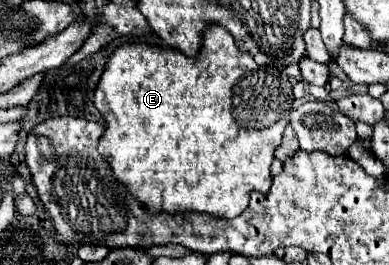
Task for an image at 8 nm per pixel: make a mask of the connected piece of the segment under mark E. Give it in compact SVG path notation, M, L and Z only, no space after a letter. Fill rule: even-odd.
M210 23L204 27L202 31L202 47L200 53L196 57L186 57L182 51L176 49L162 49L158 45L148 45L148 43L140 43L140 41L132 41L132 43L124 43L120 45L114 55L110 57L110 61L106 63L106 69L96 85L94 91L94 105L98 107L98 111L102 113L104 121L106 121L106 131L98 143L98 153L112 165L114 175L120 183L124 183L128 187L128 191L132 195L138 197L138 201L158 213L158 211L166 211L166 213L180 213L180 211L202 211L202 213L210 213L214 217L238 217L246 207L248 207L248 199L250 199L250 191L260 191L260 193L268 193L270 183L272 183L272 171L270 165L274 161L274 151L276 147L282 143L282 135L286 125L290 123L290 111L292 111L292 103L294 103L294 93L292 93L292 85L288 79L282 77L282 71L278 67L266 65L264 69L252 59L250 53L244 53L236 47L232 35L218 23Z

